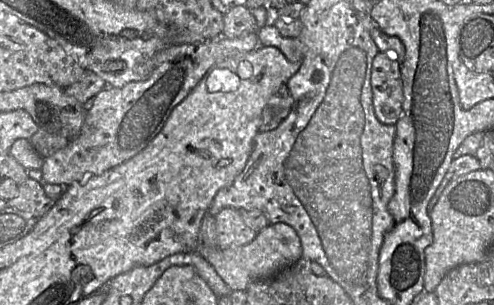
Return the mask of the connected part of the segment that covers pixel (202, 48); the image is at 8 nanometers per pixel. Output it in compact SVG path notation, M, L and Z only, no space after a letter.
M256 32L229 39L217 37L199 43L171 45L156 55L150 76L121 87L105 87L87 105L80 133L64 148L44 158L41 183L69 184L103 172L129 160L161 131L173 109L201 79L222 60L240 57L260 46Z

